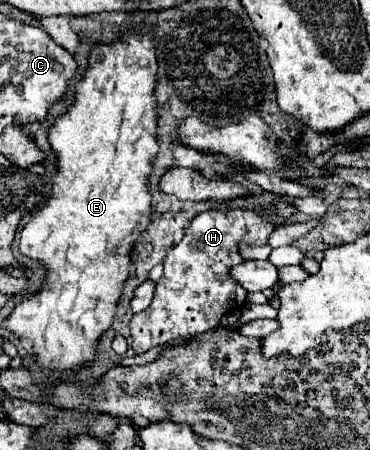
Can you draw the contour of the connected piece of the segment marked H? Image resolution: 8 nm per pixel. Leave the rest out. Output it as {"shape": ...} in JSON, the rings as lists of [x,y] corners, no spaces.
{"shape":[[[208,210],[198,214],[184,232],[184,238],[172,248],[172,260],[164,260],[164,276],[156,286],[156,296],[148,310],[130,320],[132,350],[144,354],[174,338],[198,336],[220,326],[220,318],[246,302],[246,290],[228,278],[228,270],[242,264],[238,244],[266,244],[276,222],[254,210]]]}

